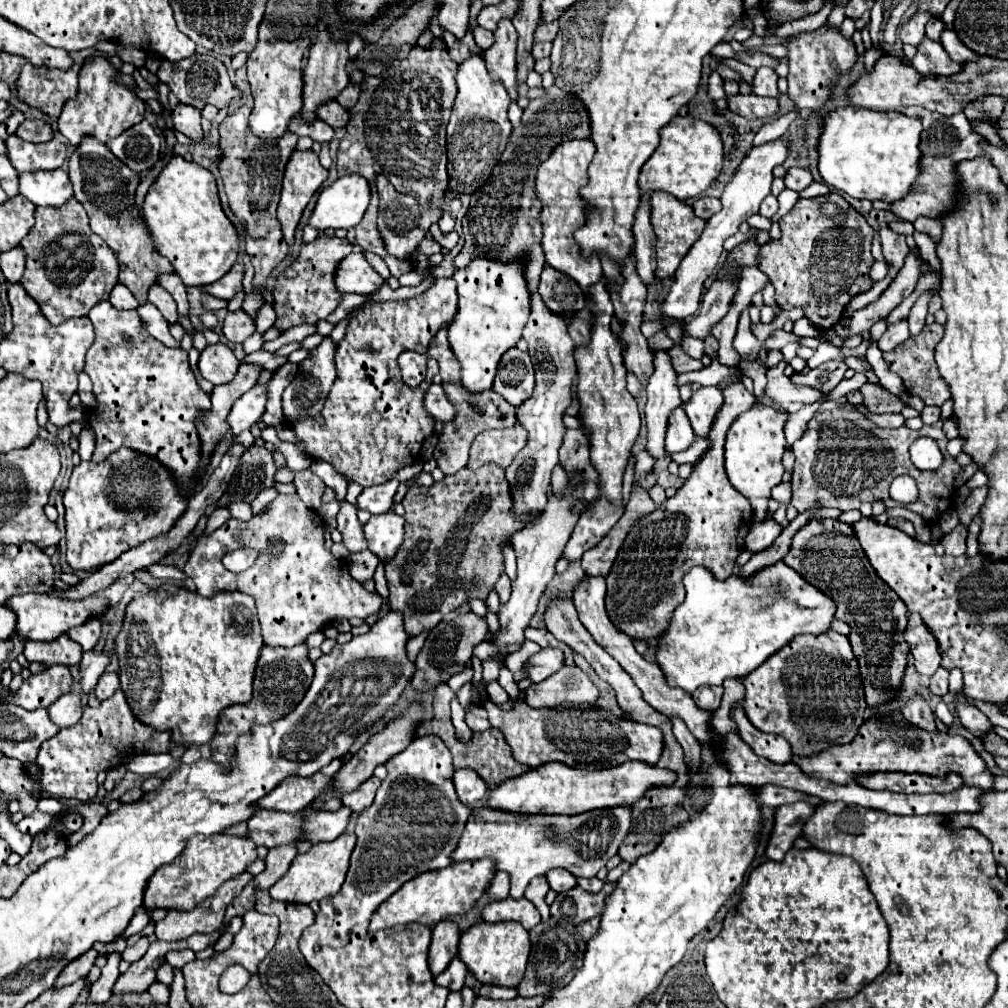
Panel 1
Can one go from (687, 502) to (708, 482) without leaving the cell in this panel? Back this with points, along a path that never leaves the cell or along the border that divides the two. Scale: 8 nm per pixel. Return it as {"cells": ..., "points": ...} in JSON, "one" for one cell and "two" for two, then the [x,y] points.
{"cells":"one","points":[[696,494]]}

